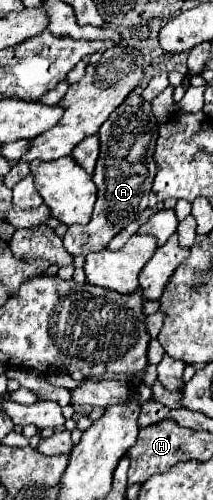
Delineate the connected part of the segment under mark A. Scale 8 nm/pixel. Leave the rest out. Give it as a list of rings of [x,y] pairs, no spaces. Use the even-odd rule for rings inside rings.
[[[130,92],[130,96],[126,96],[126,100],[118,106],[118,112],[112,112],[102,124],[98,136],[100,156],[92,174],[92,180],[98,186],[98,200],[88,224],[68,226],[64,248],[72,256],[86,256],[90,252],[104,250],[128,222],[136,220],[136,216],[148,206],[148,194],[156,176],[152,156],[158,138],[158,122],[150,110],[150,102],[146,102],[138,92]]]

